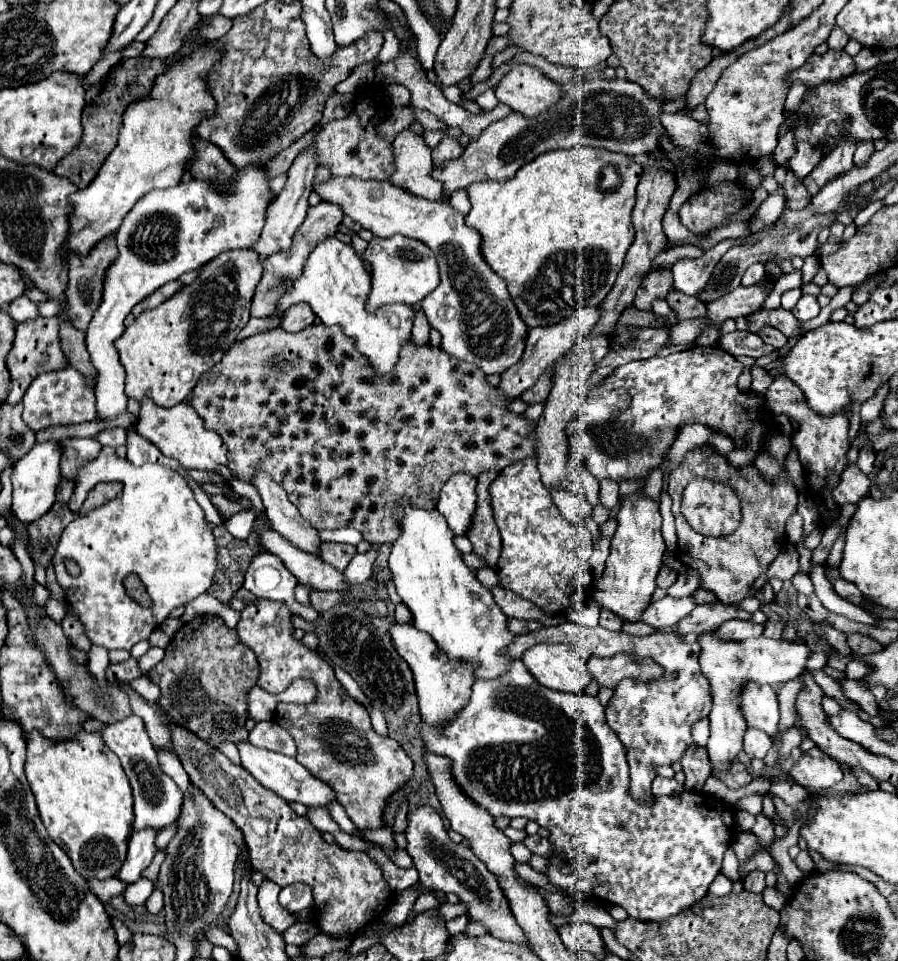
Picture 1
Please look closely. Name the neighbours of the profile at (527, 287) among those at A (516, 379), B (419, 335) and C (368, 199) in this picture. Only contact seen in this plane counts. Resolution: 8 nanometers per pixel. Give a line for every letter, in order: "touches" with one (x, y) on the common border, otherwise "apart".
A: touches (566, 317)
B: apart
C: touches (496, 273)

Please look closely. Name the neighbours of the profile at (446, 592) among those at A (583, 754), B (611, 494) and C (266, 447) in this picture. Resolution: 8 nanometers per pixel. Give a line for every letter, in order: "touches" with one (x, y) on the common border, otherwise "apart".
A: touches (497, 678)
B: apart
C: touches (403, 513)

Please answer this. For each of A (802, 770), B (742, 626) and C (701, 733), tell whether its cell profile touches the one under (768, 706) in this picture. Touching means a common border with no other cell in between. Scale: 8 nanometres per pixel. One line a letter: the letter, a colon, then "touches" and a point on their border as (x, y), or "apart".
A: apart
B: apart
C: apart

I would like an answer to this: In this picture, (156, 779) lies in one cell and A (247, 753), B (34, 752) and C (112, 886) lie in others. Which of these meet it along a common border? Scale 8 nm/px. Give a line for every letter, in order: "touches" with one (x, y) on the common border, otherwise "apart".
A: apart
B: touches (125, 775)
C: apart

